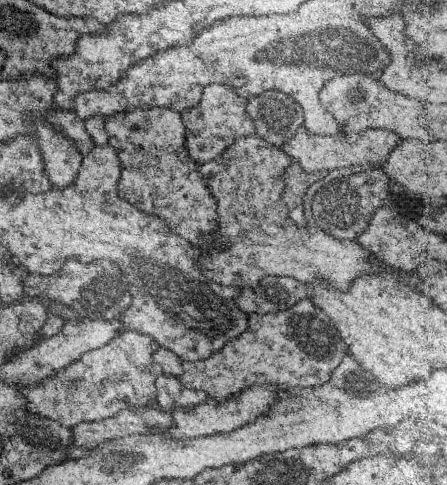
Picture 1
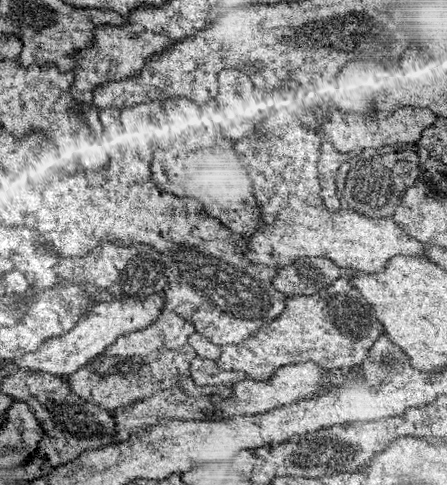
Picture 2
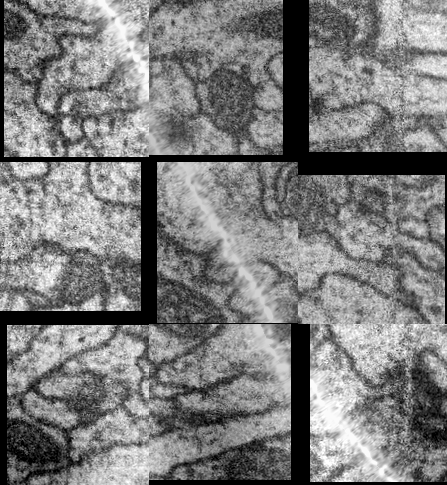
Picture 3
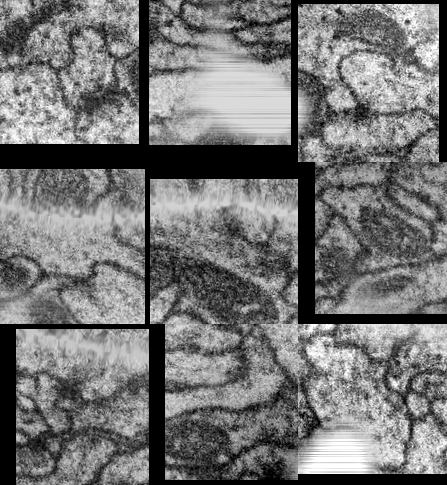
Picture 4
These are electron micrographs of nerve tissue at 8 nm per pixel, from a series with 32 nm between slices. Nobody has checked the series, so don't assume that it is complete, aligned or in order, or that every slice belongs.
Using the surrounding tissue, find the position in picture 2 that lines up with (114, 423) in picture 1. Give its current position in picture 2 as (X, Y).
(150, 406)

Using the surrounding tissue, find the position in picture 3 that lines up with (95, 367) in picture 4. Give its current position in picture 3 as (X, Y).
(8, 228)

